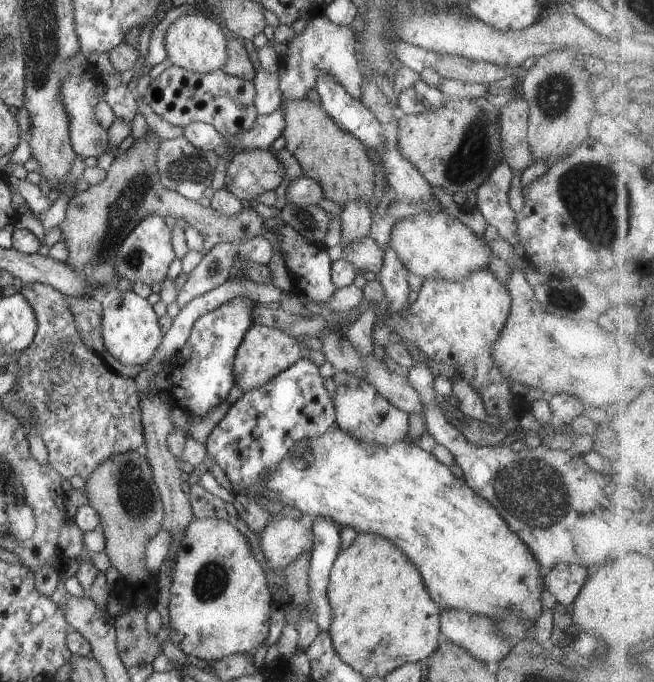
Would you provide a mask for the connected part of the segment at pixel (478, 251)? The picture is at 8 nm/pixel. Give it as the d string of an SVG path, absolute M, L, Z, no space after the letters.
M422 210L411 217L399 219L393 226L390 246L394 247L410 274L423 279L448 279L456 283L472 273L488 269L494 257L489 242L483 236L478 236L444 210Z

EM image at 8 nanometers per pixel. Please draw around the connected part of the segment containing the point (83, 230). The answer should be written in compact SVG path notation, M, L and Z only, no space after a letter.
M149 129L148 134L144 138L138 138L134 144L126 151L119 151L115 157L114 162L108 171L106 171L106 178L95 186L90 186L85 192L80 192L73 195L69 202L66 212L66 219L63 222L63 241L66 242L69 254L66 260L68 268L74 274L80 274L86 280L86 286L96 290L96 288L112 289L116 286L119 277L116 272L116 260L118 260L119 249L125 242L128 234L138 227L138 224L146 218L146 216L162 216L174 217L176 219L183 218L192 228L196 228L202 234L204 242L202 256L205 256L214 246L220 243L232 243L233 241L251 240L258 236L268 236L269 228L263 218L252 207L251 202L248 202L248 207L244 208L234 216L226 216L214 210L214 208L201 206L196 201L184 198L176 191L165 188L158 178L158 168L156 166L156 150L160 144L160 138Z

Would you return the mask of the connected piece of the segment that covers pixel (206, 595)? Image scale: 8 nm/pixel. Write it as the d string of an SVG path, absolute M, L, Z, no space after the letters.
M194 519L188 524L176 554L176 564L170 586L170 639L184 654L209 664L232 654L256 652L269 636L270 607L274 597L268 589L266 571L260 566L250 548L248 538L231 520Z

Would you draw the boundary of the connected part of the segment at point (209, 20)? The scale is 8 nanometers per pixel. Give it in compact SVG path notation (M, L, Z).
M190 10L170 24L165 33L165 50L171 65L178 66L188 72L208 74L223 69L228 62L228 41L222 28L216 24L213 15L194 14Z

